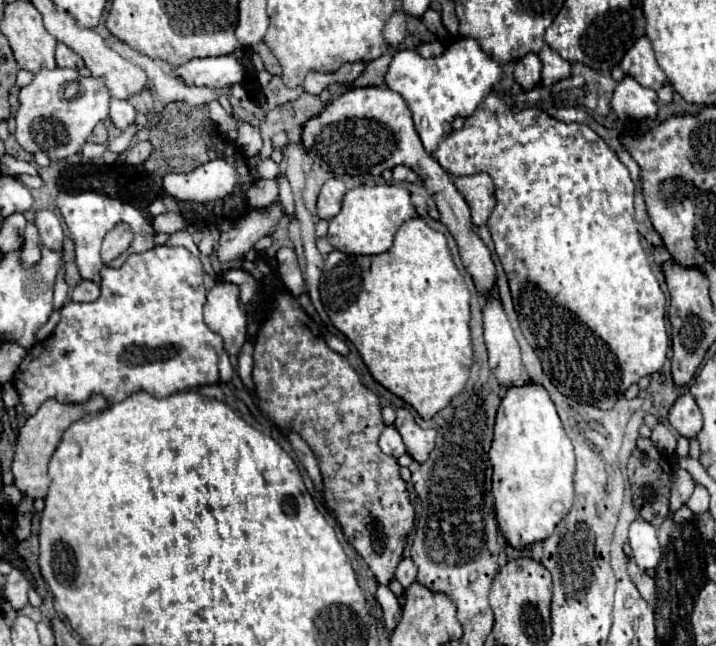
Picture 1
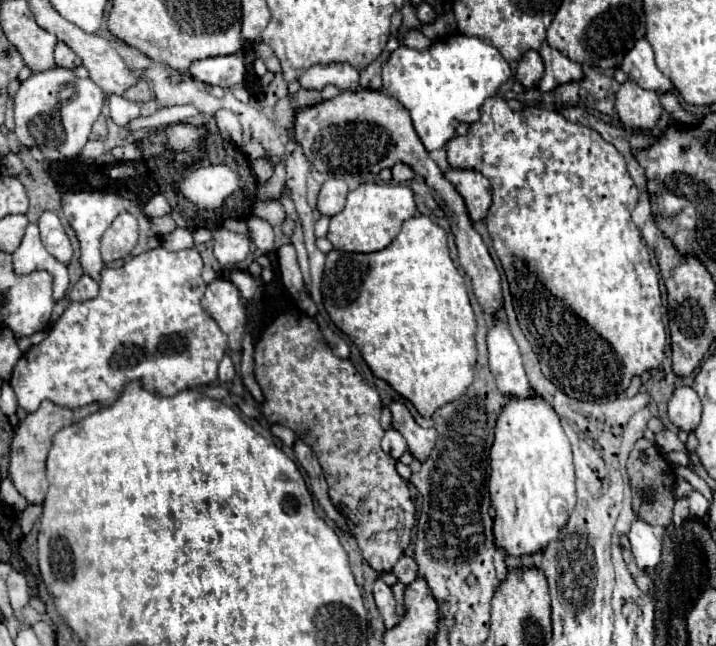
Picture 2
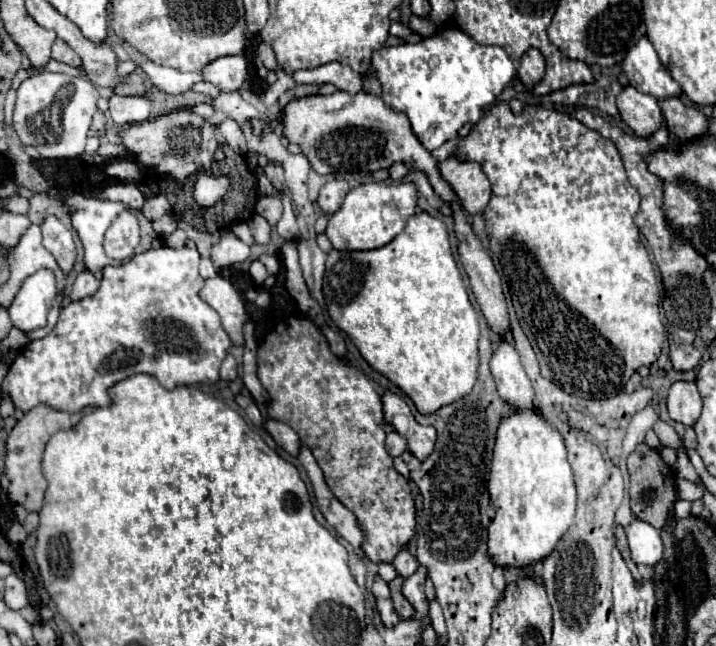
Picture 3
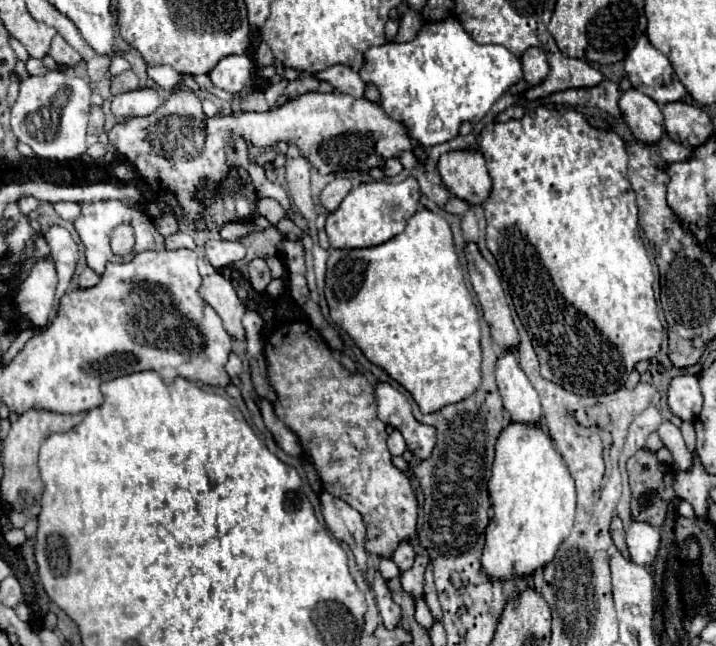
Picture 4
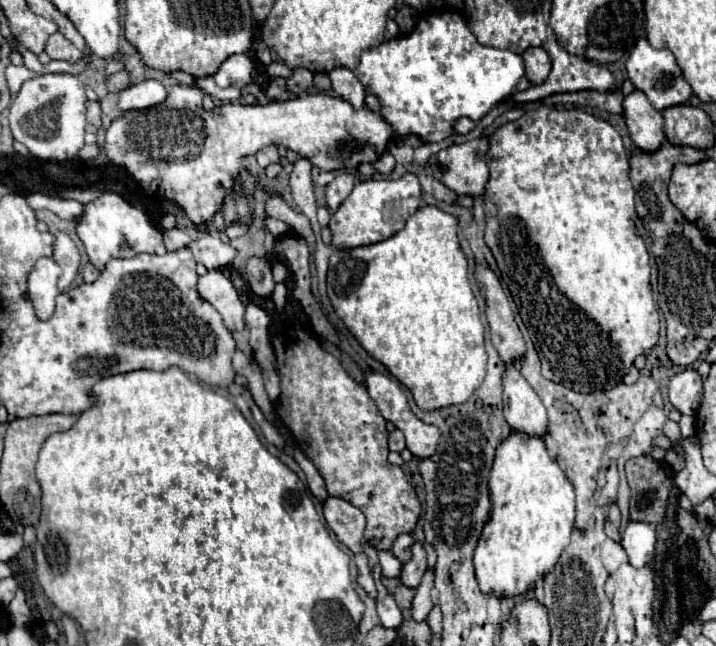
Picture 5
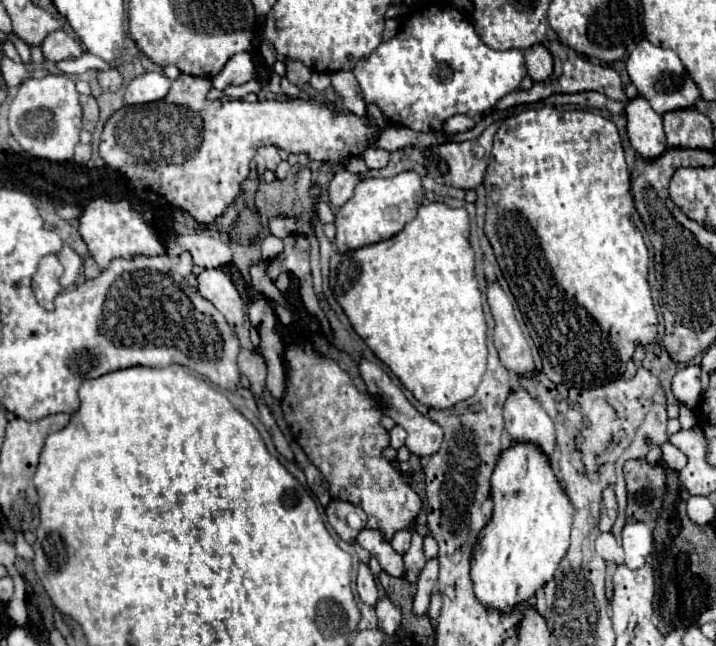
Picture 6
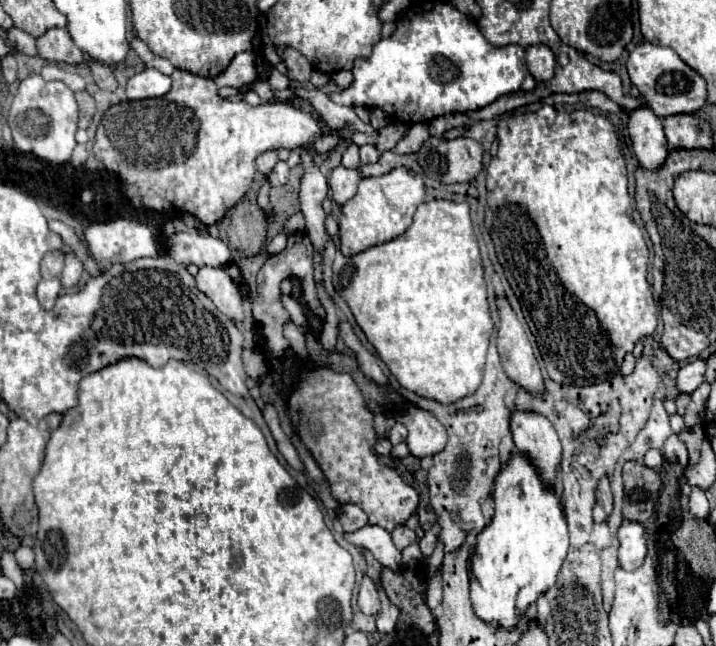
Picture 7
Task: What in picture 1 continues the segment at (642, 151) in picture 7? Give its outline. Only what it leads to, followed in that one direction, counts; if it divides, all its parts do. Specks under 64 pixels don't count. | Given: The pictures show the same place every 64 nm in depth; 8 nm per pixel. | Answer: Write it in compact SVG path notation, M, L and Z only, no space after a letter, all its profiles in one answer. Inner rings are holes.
M626 76L614 90L612 110L622 122L654 118L658 114L658 96L654 90L640 86L632 76Z

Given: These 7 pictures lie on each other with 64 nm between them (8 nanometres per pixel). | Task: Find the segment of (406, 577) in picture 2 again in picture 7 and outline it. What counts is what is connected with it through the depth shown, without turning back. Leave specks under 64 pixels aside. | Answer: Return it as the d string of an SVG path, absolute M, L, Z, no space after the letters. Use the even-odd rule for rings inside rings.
M400 524L392 532L392 540L394 540L394 544L396 544L398 550L404 550L406 546L410 546L416 540L416 532L410 530L406 524Z

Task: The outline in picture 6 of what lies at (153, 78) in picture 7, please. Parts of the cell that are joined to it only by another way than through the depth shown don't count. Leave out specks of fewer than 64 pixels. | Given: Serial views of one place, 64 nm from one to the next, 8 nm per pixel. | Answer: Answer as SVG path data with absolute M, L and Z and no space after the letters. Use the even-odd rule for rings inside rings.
M144 72L136 76L124 92L126 104L146 104L162 100L170 90L170 80L162 72Z

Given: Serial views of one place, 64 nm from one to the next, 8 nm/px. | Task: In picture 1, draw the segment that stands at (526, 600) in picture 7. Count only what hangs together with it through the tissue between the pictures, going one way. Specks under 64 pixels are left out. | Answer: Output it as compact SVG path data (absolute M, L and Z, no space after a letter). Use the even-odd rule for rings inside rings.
M530 382L506 390L498 408L488 456L494 468L492 496L496 522L504 540L512 548L524 550L536 540L552 536L574 502L574 448L548 392L540 384Z

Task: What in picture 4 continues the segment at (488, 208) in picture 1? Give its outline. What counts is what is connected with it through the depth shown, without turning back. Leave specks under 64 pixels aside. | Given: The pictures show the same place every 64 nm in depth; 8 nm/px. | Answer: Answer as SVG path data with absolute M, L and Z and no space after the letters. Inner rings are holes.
M474 148L452 150L440 156L438 172L444 186L470 204L482 204L490 194L490 176L482 152Z

